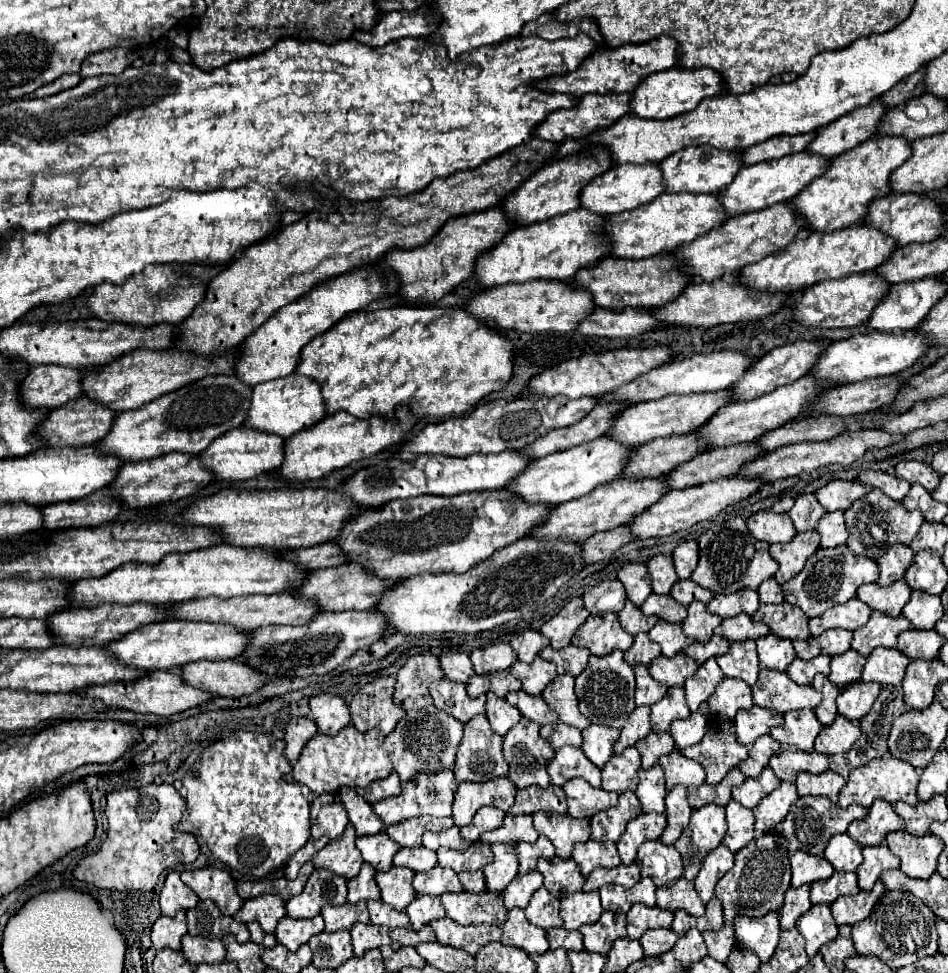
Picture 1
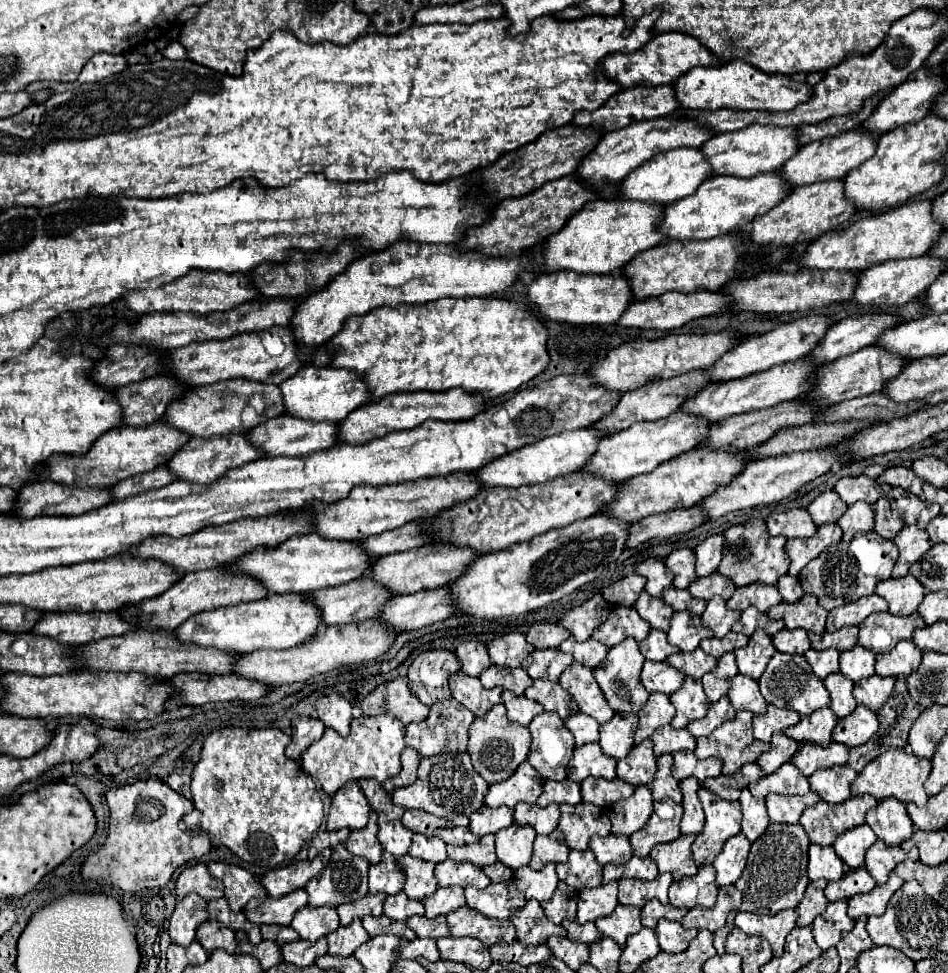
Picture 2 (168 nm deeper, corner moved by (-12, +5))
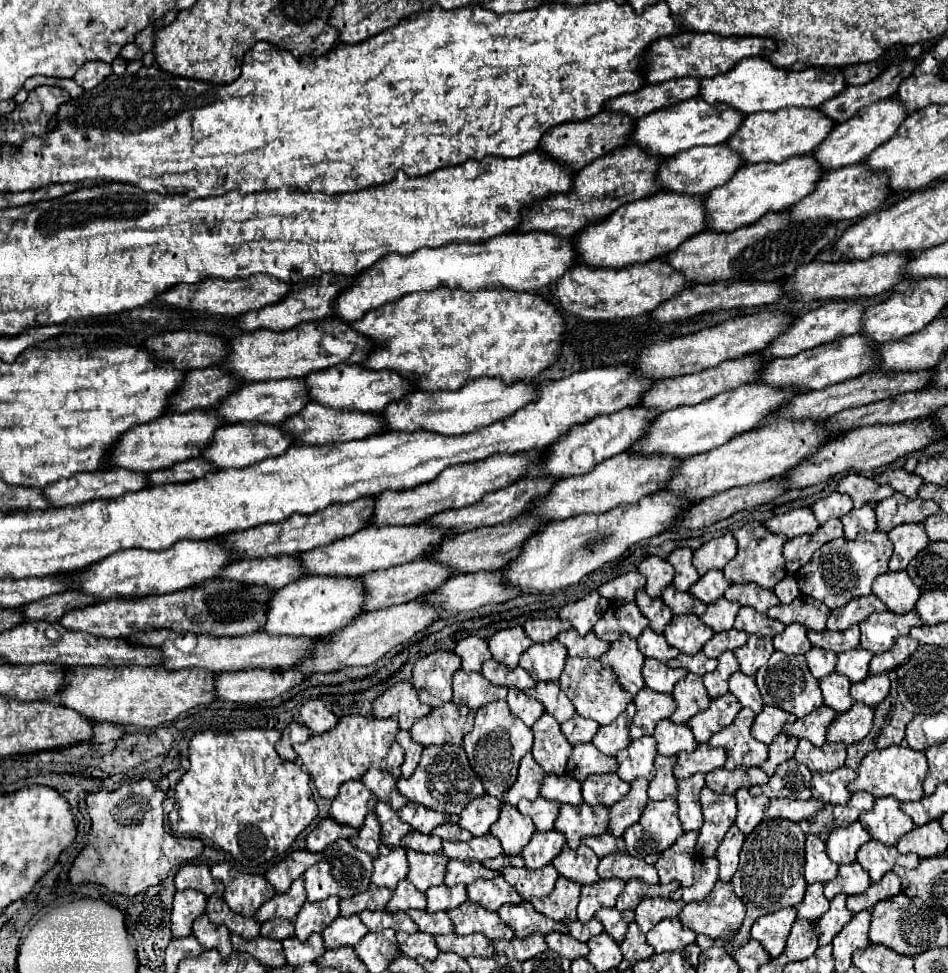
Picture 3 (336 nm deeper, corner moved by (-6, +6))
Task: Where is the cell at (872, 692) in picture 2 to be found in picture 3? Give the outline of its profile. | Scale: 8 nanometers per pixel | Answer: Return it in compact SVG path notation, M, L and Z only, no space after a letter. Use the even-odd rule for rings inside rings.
M869 674L863 682L857 682L851 686L851 698L855 702L863 702L871 708L875 708L879 702L883 702L889 694L889 678L887 674Z

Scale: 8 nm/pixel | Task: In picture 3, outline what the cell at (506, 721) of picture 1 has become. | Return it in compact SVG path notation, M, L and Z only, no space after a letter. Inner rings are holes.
M509 688L507 704L509 704L511 712L525 722L525 726L533 726L541 718L541 714L545 712L541 702L527 698L525 692L519 692L517 688Z

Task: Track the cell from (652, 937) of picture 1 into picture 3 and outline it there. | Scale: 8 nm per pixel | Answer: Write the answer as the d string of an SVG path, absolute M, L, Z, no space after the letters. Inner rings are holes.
M679 918L663 920L655 928L647 932L647 942L653 946L655 952L667 952L667 950L679 950L687 944L695 942L695 932L683 928Z

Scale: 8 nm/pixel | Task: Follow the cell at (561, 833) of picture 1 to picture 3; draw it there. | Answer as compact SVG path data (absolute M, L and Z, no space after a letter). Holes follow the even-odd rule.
M563 804L559 818L555 820L555 830L567 836L567 846L575 850L585 836L597 836L607 832L609 826L609 808L603 804Z

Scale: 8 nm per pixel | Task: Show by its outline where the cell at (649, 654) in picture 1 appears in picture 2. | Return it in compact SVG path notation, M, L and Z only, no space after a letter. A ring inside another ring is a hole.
M657 629L649 631L649 635L639 643L639 649L641 649L641 655L645 659L651 659L651 661L665 661L669 655L679 651L677 647L669 645L667 635L663 631L657 631Z

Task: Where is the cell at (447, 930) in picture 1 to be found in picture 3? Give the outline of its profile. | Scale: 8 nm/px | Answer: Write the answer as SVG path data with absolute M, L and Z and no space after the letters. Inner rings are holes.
M471 900L453 910L447 910L447 914L455 922L455 934L459 936L479 932L491 940L513 938L513 930L499 918L497 912L487 912L483 906L475 906Z

